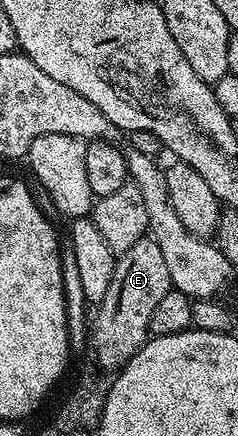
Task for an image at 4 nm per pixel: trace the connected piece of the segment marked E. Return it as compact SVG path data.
M153 239L137 241L133 247L128 247L128 251L120 254L114 263L108 295L104 295L102 304L97 306L94 330L90 333L90 345L94 348L93 360L99 370L117 371L124 368L146 346L151 336L152 311L156 311L160 299L164 299L171 288L164 254L160 252L160 247L156 247Z

